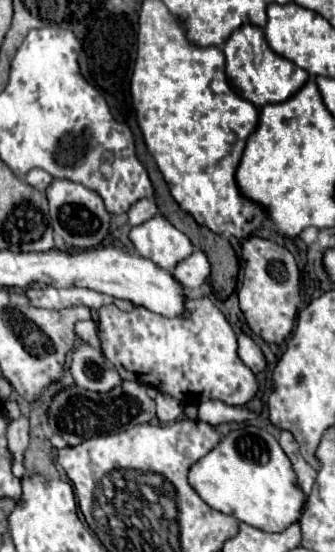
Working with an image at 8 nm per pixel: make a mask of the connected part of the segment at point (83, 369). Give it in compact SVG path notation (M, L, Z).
M86 343L74 349L70 373L80 387L96 393L108 393L122 383L122 377L118 375L116 367L104 357L104 353L92 349Z

